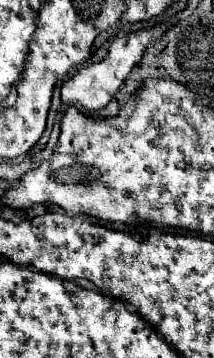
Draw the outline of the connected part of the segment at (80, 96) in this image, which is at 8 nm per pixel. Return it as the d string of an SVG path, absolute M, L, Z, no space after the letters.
M160 24L152 26L152 28L142 28L138 32L132 32L128 34L126 38L116 38L112 44L110 44L110 50L108 50L108 56L100 62L100 64L90 64L86 68L82 68L76 76L72 76L70 80L64 82L62 86L62 102L64 104L72 104L72 102L78 102L80 106L84 106L88 112L94 112L98 108L104 108L112 96L116 94L116 90L122 86L122 82L126 80L126 76L130 74L130 70L140 62L142 58L142 52L146 50L146 46L150 44L150 40L162 36L164 30L160 30Z

